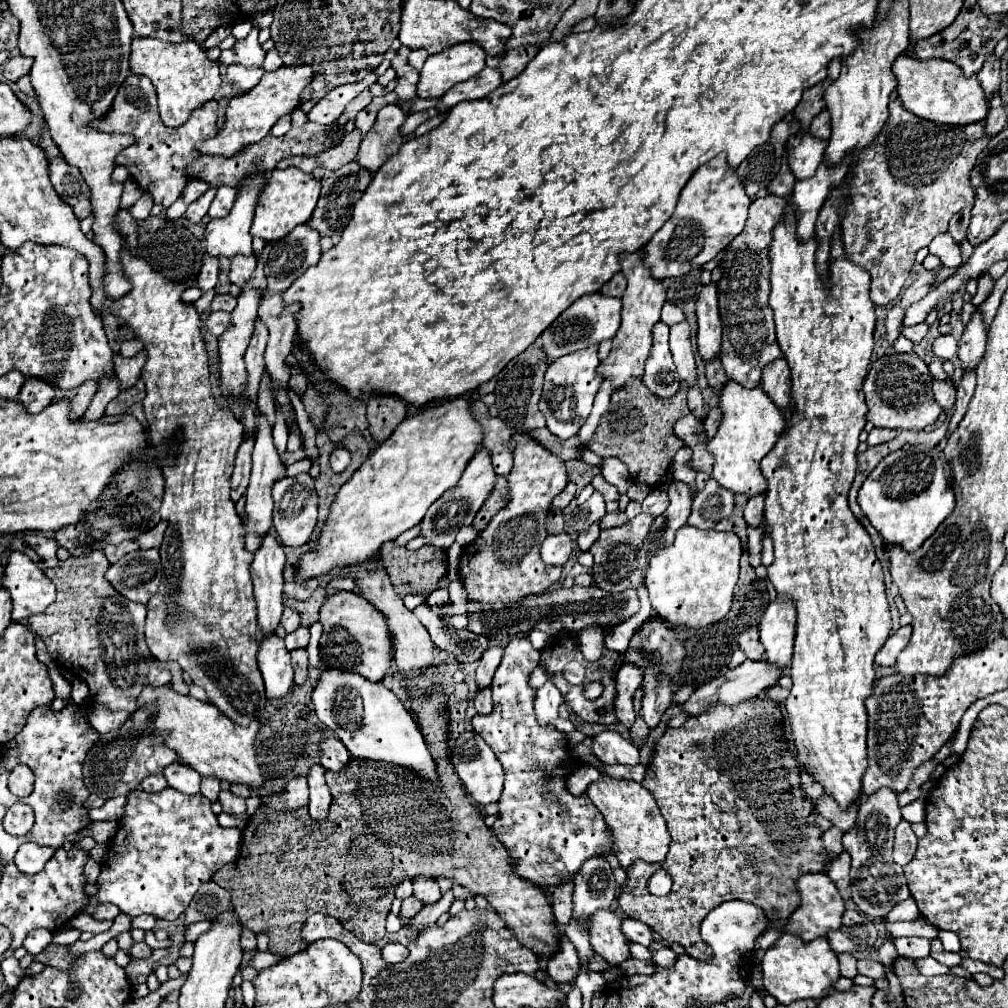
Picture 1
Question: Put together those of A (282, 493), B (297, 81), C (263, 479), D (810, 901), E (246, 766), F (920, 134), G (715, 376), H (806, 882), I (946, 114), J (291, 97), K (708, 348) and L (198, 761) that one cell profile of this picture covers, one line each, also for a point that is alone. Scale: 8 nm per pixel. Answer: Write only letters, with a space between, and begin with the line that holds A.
A
B J
C
D H
E L
F
G
I
K

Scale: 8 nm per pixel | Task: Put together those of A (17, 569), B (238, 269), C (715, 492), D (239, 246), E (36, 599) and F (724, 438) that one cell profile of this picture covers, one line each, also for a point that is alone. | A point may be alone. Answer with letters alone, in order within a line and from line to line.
A E
B
C
D
F

